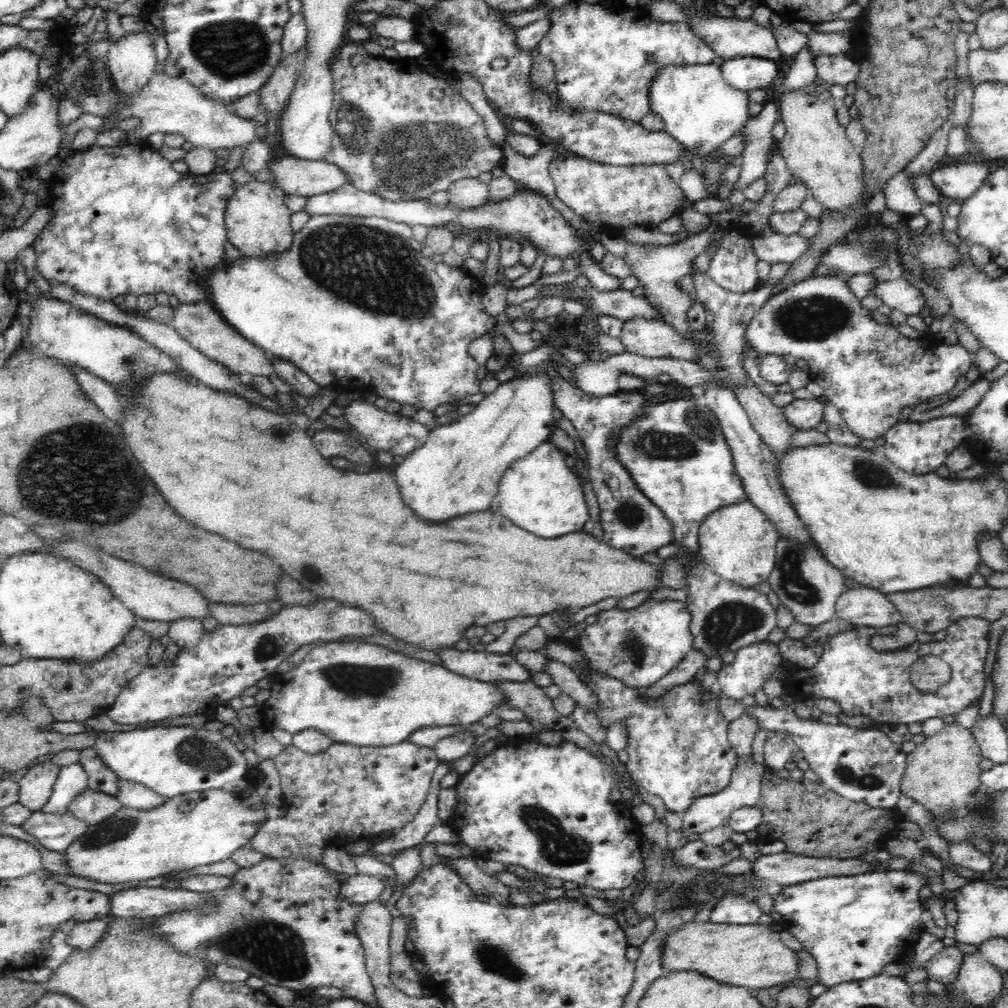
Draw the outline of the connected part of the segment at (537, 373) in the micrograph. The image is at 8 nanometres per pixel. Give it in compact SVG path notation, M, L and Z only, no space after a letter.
M543 364L528 371L524 370L524 376L501 384L468 414L460 415L453 423L434 427L420 448L398 460L394 474L404 503L418 516L432 522L442 522L454 516L488 510L498 492L497 485L504 471L518 458L530 454L542 442L549 441L553 430L557 428L556 421L552 418L555 404L554 393L550 388L553 388L553 379L558 376L556 368Z

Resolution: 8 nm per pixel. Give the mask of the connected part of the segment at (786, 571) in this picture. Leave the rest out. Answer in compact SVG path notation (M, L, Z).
M780 537L775 548L776 566L768 582L781 604L790 610L791 616L813 629L835 617L836 602L848 589L845 587L844 573L830 564L817 544L812 541L807 547Z

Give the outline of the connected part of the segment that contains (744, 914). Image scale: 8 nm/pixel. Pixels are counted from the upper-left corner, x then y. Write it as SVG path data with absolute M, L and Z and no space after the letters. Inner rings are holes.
M726 892L711 911L712 924L756 924L762 911L756 901Z

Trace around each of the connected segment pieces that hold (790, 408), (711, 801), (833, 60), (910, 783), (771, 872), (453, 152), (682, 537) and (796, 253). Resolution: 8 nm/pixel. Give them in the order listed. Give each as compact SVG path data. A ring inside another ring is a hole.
M795 398L790 404L783 406L782 411L792 426L800 430L812 430L822 422L824 405L816 398Z
M754 759L747 763L738 762L738 766L732 772L732 780L726 788L720 792L704 795L697 798L683 813L682 826L684 832L693 832L693 834L702 834L706 830L716 828L717 826L724 826L729 824L730 815L734 810L739 808L755 807L761 795L762 784L761 776L766 765L756 763Z
M821 54L813 58L818 78L822 78L825 85L840 84L852 88L853 80L859 73L857 61L851 56Z
M956 722L946 725L939 733L927 736L911 753L907 753L906 770L900 783L901 794L917 802L926 815L936 817L938 821L955 819L958 815L963 815L972 794L982 786L979 779L982 769L978 764L983 759L983 754L973 733Z
M788 851L766 854L753 862L754 876L780 885L797 885L824 876L852 876L869 873L870 864L857 859L813 858Z
M346 42L330 62L334 101L329 120L335 134L325 162L342 168L357 189L392 202L428 198L434 192L448 191L458 180L486 178L505 162L501 147L487 136L484 119L462 93L451 89L442 75L430 75L415 66L410 66L406 59L373 57L364 49L363 42ZM356 54L363 59L353 66L350 59Z
M674 398L661 403L650 403L642 416L634 416L634 420L624 426L614 438L612 438L614 451L618 453L618 459L630 471L634 484L650 499L658 508L662 509L666 518L672 524L672 544L687 550L689 554L699 556L699 530L700 524L706 516L722 506L738 504L748 500L744 485L736 472L732 451L726 442L718 417L714 411L703 401L693 398Z
M767 229L764 234L754 235L751 244L759 260L766 260L770 265L777 262L792 264L811 248L809 239L804 236L784 236L773 232L772 229Z

